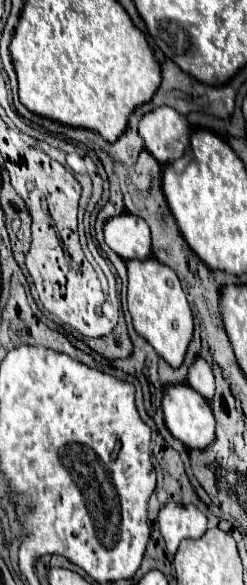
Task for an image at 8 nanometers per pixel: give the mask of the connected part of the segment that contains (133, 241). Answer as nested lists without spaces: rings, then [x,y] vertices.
[[[123,213],[109,219],[103,227],[105,243],[125,261],[147,259],[151,255],[151,235],[149,227],[141,217]]]

